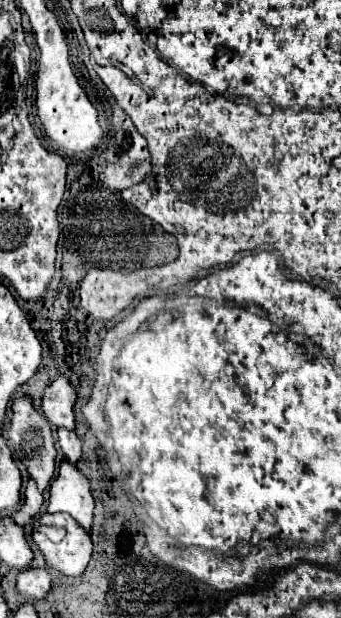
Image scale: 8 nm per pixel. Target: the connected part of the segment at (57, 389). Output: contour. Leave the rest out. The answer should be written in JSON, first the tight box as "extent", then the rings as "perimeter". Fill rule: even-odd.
{"extent":[42,377,76,431],"perimeter":[[[58,377],[50,387],[46,387],[42,397],[42,413],[50,425],[74,431],[74,407],[76,391],[66,377]]]}

